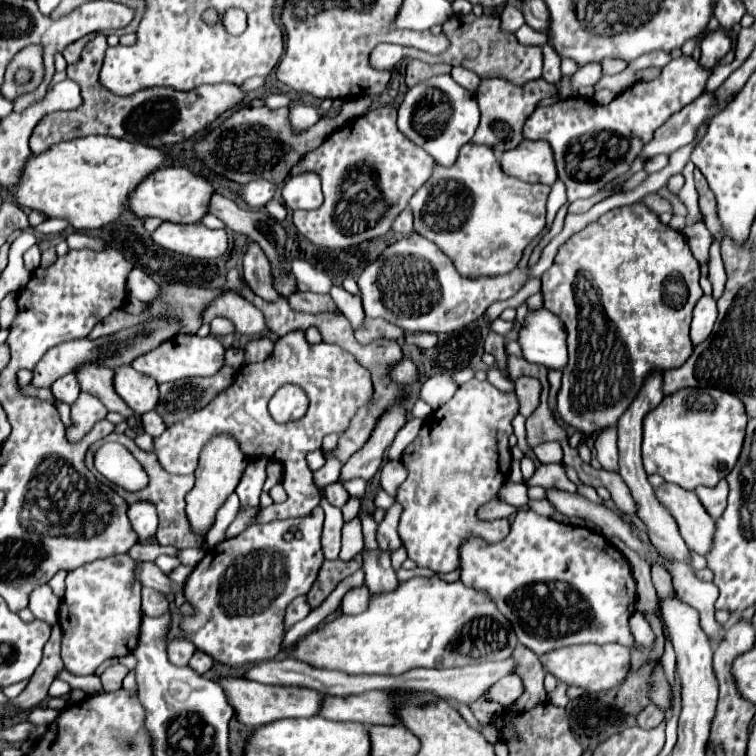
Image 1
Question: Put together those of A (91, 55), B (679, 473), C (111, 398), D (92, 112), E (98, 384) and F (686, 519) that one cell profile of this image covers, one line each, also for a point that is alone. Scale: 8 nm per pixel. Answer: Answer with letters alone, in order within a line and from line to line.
A D
B
C E
F

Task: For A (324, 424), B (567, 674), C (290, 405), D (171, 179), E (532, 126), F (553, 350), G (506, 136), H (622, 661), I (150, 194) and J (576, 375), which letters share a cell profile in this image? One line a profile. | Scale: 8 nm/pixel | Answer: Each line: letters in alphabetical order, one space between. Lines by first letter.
A
B H
C
D I
E
F
G
J

